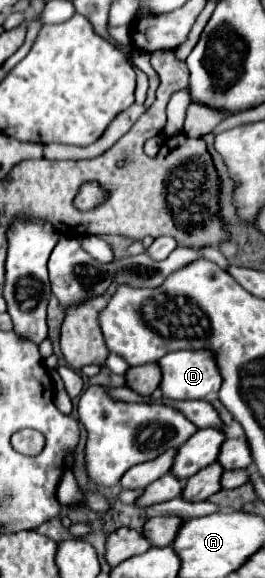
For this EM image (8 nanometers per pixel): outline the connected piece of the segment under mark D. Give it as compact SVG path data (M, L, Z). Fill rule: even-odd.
M178 350L170 352L164 358L158 360L162 366L162 382L160 388L164 392L164 398L172 400L192 400L192 398L210 398L218 394L222 386L222 374L216 364L216 356L212 350Z

